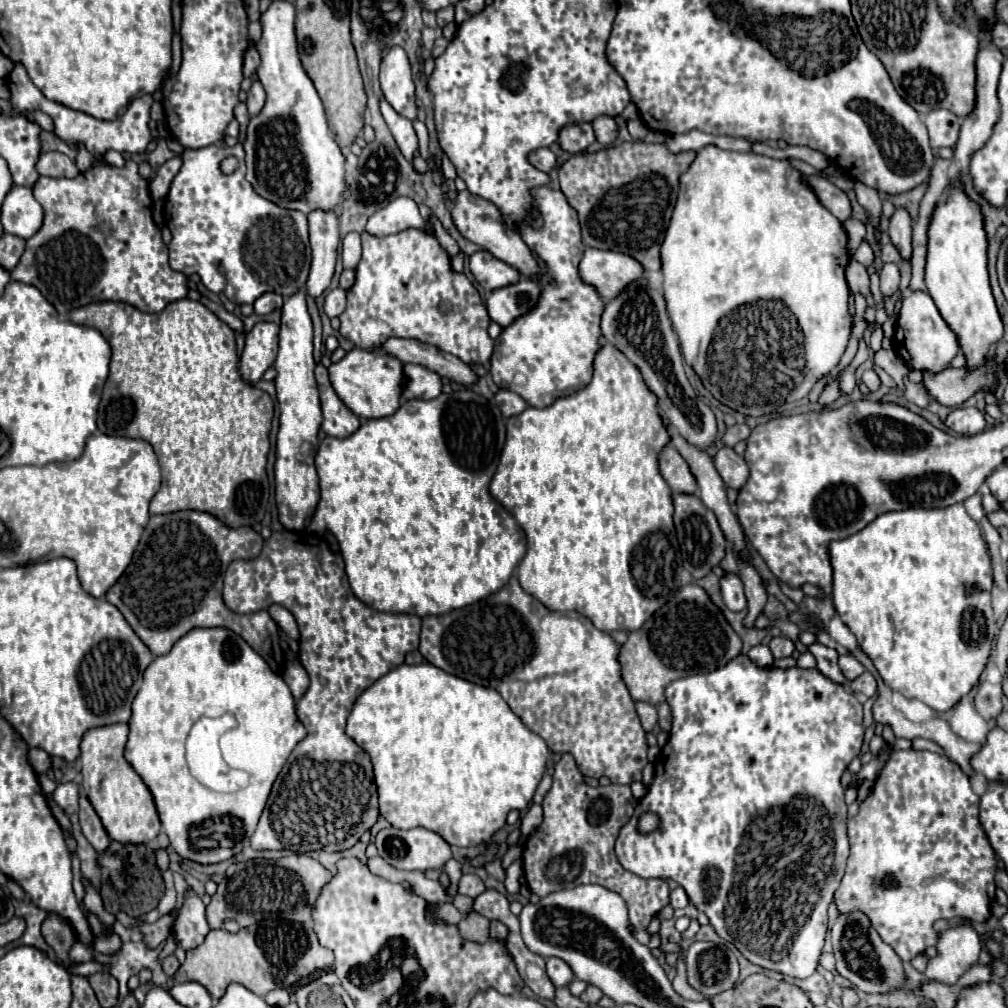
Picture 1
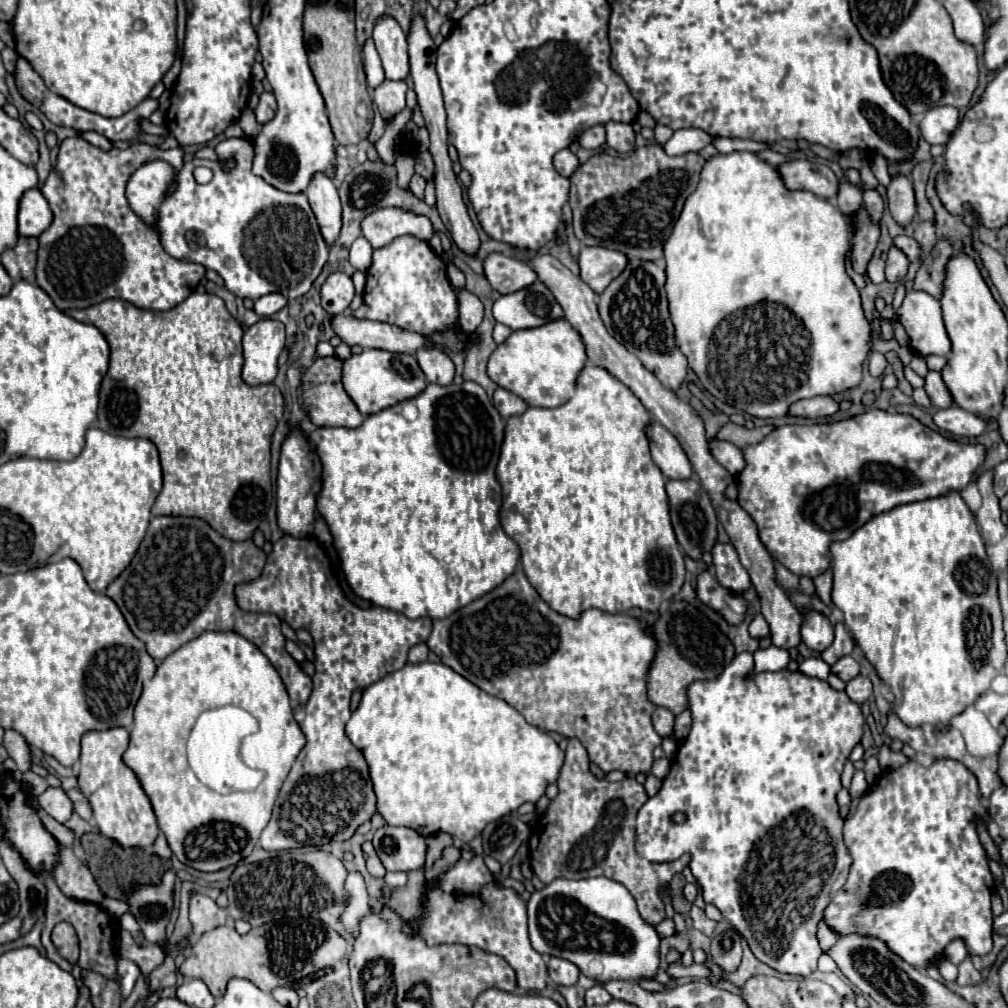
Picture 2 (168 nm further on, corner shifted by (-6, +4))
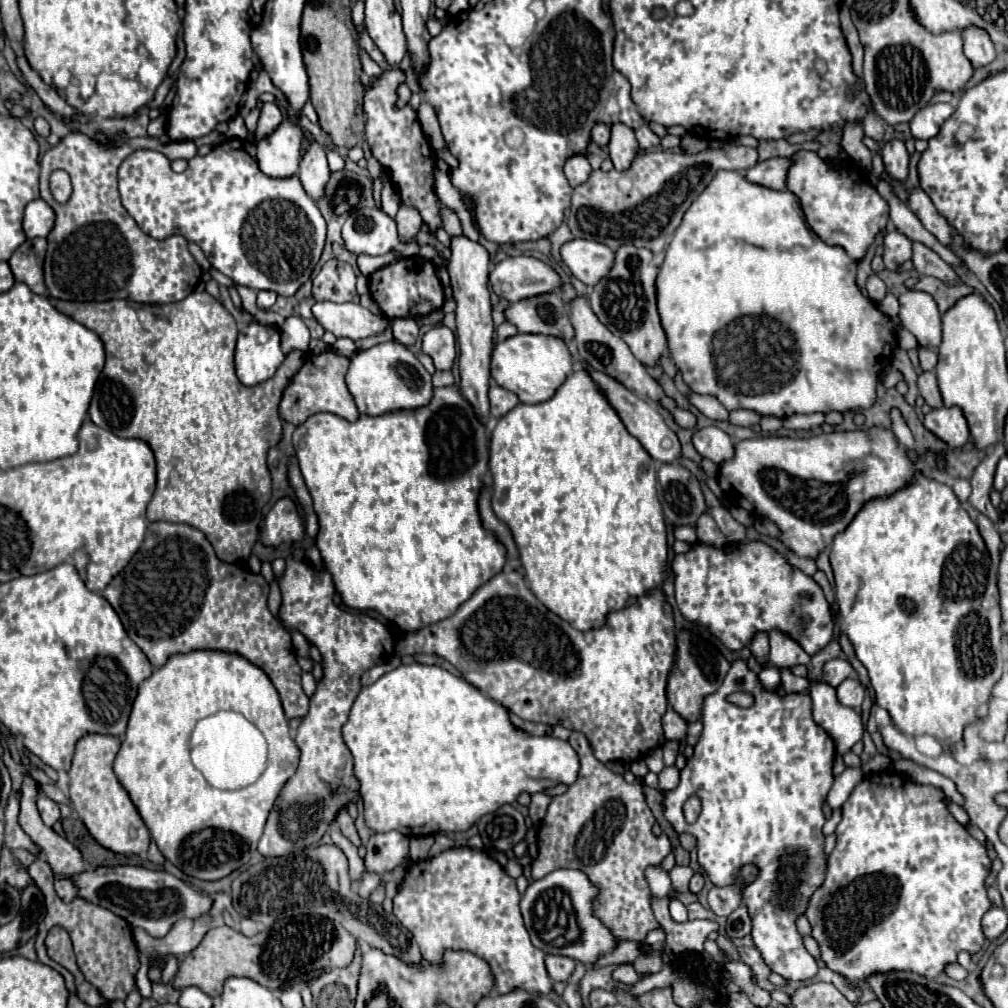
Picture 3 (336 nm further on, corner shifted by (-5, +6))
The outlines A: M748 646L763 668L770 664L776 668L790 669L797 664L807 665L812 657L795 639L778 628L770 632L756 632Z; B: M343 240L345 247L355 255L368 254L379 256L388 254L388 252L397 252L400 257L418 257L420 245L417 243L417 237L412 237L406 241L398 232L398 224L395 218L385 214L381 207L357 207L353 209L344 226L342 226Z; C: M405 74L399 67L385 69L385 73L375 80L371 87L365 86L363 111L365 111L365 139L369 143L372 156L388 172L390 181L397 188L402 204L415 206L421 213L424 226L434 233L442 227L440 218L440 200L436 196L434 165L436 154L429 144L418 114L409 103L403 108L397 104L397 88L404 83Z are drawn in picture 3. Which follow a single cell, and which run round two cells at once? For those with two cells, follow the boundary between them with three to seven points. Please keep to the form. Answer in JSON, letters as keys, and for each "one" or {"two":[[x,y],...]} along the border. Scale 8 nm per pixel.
{"A":{"two":[[768,632],[769,649],[767,661],[769,663]]},"B":"one","C":"one"}

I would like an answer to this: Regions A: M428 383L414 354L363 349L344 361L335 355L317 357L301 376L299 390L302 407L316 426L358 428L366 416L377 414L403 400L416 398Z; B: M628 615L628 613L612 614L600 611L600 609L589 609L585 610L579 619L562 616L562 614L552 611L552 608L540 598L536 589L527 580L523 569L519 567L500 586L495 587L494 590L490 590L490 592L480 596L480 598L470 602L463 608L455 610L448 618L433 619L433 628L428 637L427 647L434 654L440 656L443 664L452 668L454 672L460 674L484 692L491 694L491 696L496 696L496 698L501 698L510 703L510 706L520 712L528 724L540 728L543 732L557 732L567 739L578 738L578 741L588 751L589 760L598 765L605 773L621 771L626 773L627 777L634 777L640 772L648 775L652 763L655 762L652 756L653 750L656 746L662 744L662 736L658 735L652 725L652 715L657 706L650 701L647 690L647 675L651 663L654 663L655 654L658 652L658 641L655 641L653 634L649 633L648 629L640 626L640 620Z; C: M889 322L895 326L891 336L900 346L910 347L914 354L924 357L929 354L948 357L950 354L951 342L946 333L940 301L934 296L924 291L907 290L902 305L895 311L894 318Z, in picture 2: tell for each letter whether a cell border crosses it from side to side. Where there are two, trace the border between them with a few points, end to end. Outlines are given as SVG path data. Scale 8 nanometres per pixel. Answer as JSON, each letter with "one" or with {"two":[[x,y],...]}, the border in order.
{"A":{"two":[[343,361],[340,379],[343,389],[357,409],[365,416]]},"B":"one","C":{"two":[[894,318],[905,329],[909,338],[909,346]]}}

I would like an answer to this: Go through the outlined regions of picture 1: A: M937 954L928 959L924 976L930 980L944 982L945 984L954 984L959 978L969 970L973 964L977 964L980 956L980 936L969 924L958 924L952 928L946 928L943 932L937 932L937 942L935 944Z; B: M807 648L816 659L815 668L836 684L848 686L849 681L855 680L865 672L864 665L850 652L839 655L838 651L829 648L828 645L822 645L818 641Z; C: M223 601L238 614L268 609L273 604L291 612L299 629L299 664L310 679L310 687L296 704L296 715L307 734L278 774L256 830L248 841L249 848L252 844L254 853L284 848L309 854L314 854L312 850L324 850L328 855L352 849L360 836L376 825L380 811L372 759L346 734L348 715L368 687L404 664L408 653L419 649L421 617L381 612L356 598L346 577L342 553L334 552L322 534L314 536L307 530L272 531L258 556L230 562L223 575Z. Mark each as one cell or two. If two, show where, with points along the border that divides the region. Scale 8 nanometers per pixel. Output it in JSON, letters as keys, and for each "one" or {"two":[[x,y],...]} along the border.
{"A":"one","B":{"two":[[839,655],[837,665],[848,681]]},"C":"one"}

